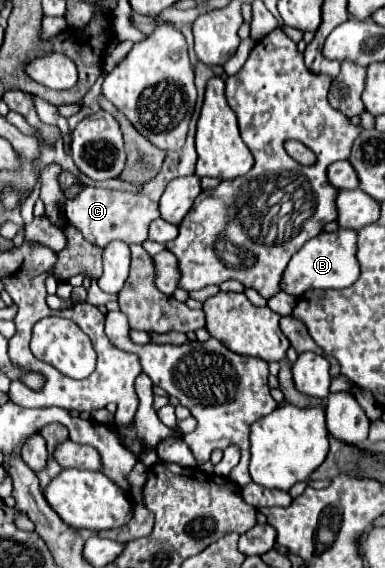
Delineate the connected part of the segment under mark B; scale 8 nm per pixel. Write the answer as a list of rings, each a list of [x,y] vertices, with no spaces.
[[[339,229],[335,233],[319,233],[313,241],[305,243],[301,251],[293,255],[283,273],[283,291],[291,295],[303,295],[309,289],[345,289],[359,279],[359,261],[355,257],[357,233],[349,229]]]

